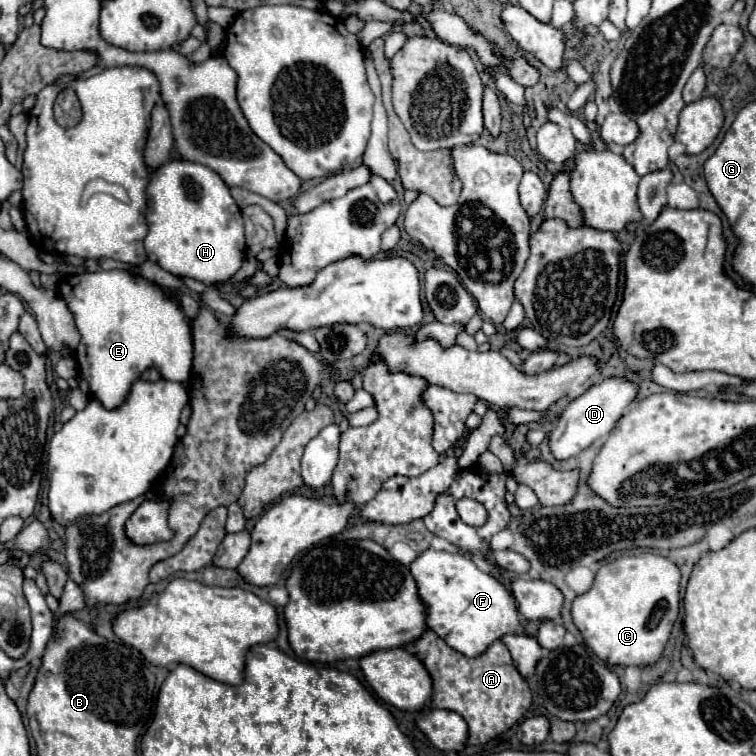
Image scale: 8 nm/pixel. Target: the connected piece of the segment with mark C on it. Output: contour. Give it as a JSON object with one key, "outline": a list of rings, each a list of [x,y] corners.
{"outline":[[[657,554],[623,556],[599,568],[589,592],[573,600],[573,622],[585,644],[611,666],[653,666],[679,616],[679,568]]]}

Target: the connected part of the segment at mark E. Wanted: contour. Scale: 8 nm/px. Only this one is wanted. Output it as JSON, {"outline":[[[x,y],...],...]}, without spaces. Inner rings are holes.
{"outline":[[[109,270],[109,272],[89,272],[81,276],[71,276],[59,282],[59,296],[65,300],[69,312],[75,316],[77,330],[81,332],[81,344],[75,352],[75,362],[81,372],[81,378],[89,382],[89,392],[97,398],[103,408],[115,410],[119,408],[133,386],[133,382],[147,370],[157,368],[163,380],[185,382],[191,376],[191,360],[193,360],[193,340],[189,318],[179,310],[177,300],[163,294],[161,288],[151,284],[149,280],[127,274],[125,270]]]}

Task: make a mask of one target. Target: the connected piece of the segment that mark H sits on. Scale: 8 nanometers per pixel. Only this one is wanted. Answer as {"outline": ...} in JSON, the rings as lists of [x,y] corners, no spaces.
{"outline":[[[173,160],[157,168],[147,186],[147,224],[149,234],[145,238],[145,252],[149,260],[157,262],[163,270],[175,276],[189,276],[205,286],[217,286],[231,280],[245,260],[245,230],[241,210],[221,176],[207,166],[187,160]]]}

